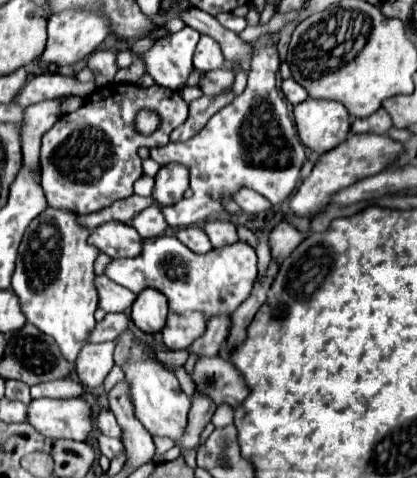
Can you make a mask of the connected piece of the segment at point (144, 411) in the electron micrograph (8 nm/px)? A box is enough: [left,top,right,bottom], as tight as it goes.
[124,340,190,444]

